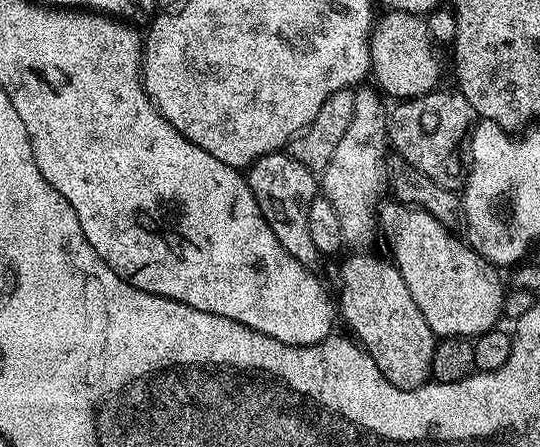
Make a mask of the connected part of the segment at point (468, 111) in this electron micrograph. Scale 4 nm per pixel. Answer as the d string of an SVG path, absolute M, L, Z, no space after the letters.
M454 89L442 90L400 101L396 105L399 107L389 114L389 142L394 153L400 154L413 168L425 172L429 180L458 191L465 181L465 163L469 158L471 132L477 125L477 115L473 104L469 104L463 94Z

